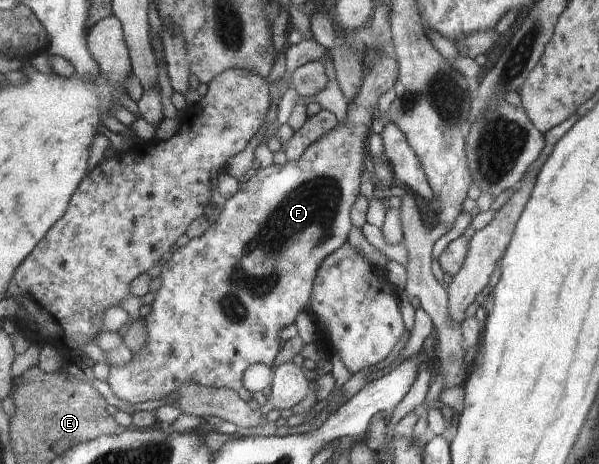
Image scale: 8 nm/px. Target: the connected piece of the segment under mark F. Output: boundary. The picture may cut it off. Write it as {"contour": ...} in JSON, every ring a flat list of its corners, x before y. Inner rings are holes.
{"contour":[[388,52,386,55,382,55,382,57,378,59,378,63,374,63,374,67,370,67,370,71,364,74,365,77,363,78,358,95,356,95,348,105,346,121,338,121,337,127,334,127,334,131,330,131,330,134,327,134,326,138,319,138,317,142,315,142,313,146,310,146,305,154,301,156,301,159,297,161,288,160,285,165,273,164,270,165,270,167,261,167,258,169,256,174,246,181,246,183,240,184,240,189,238,189,232,197,226,199,222,213,220,213,215,223,210,225,210,228,204,235,189,239,185,245,176,248,175,251,172,252,170,261,162,265,162,270,159,275,162,279,162,285,150,305,152,311,143,318,144,327,146,327,146,345,144,345,144,349,132,351,130,361,124,365,109,365,110,369,108,369,105,381,116,397,130,405,161,400,171,396,174,391,180,390,181,387,187,383,198,383,198,385,214,388,226,387,236,391,237,395,240,395,245,401,253,397,250,395,250,391,244,387,244,383,242,383,242,377,244,377,246,369,252,367,252,365,256,365,256,363,264,363,268,365,268,367,274,366,274,359,278,357,278,349,280,349,276,337,280,337,280,331,282,331,286,325,290,325,290,323,296,319,296,315,308,305,308,301,310,301,310,297,312,297,314,279,316,279,316,275,318,275,318,269,320,269,322,261,324,261,332,251,336,251,338,247,345,245,344,241,346,241,348,231,350,231,350,225,353,223,352,210,358,198,360,198,360,195,358,195,358,187,360,187,360,173,362,173,362,139,364,139,366,133,368,133,368,127,370,127,370,121,372,121,372,109,374,109,376,101,380,104,381,98,385,95,386,91,393,90,397,84,399,74,400,68,397,65,394,54]]}

